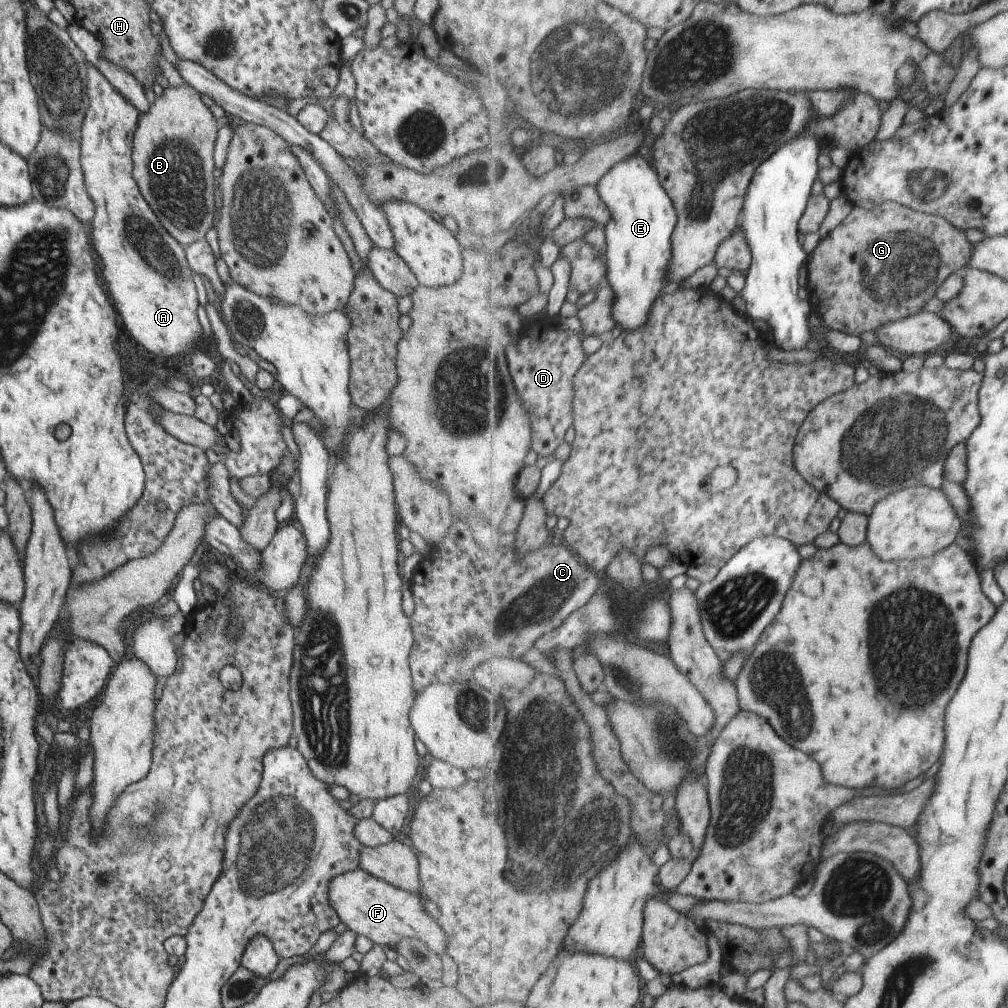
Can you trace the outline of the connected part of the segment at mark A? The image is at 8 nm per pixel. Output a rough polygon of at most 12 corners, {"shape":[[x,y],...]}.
{"shape":[[85,61],[93,254],[155,359],[202,328],[183,247],[132,177],[140,112]]}

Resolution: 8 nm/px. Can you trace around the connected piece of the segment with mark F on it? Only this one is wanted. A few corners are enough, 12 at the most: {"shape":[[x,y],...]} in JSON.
{"shape":[[359,868],[334,876],[328,901],[380,947],[417,938],[448,947],[420,894]]}

